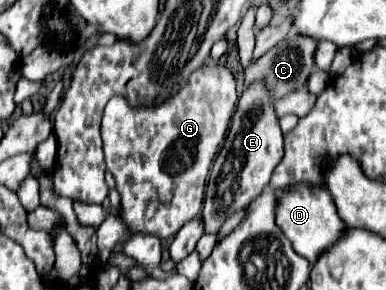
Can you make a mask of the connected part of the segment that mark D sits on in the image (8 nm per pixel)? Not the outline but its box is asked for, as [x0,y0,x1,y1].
[276,183,344,265]

